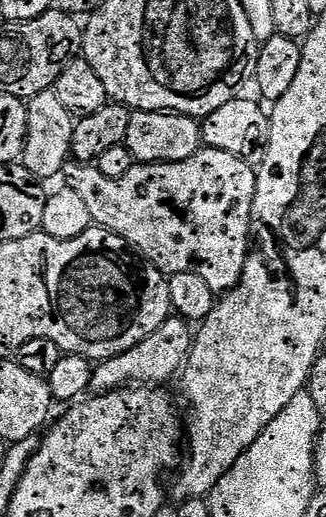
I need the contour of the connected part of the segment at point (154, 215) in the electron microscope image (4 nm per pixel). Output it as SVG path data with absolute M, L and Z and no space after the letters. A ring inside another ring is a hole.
M203 148L180 163L135 164L122 178L106 181L100 184L99 189L98 184L100 178L94 167L82 167L74 181L73 192L90 212L91 222L127 241L144 260L151 261L160 272L166 273L162 275L194 274L208 285L214 295L229 293L242 280L246 272L248 222L256 187L256 173L249 164L222 150Z

